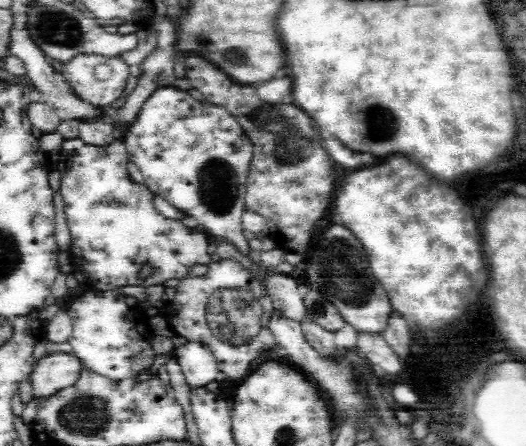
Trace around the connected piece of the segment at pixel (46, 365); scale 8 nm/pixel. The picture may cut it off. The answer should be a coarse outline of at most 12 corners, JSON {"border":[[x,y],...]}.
{"border":[[73,352],[45,356],[31,374],[33,398],[75,386],[85,366]]}

